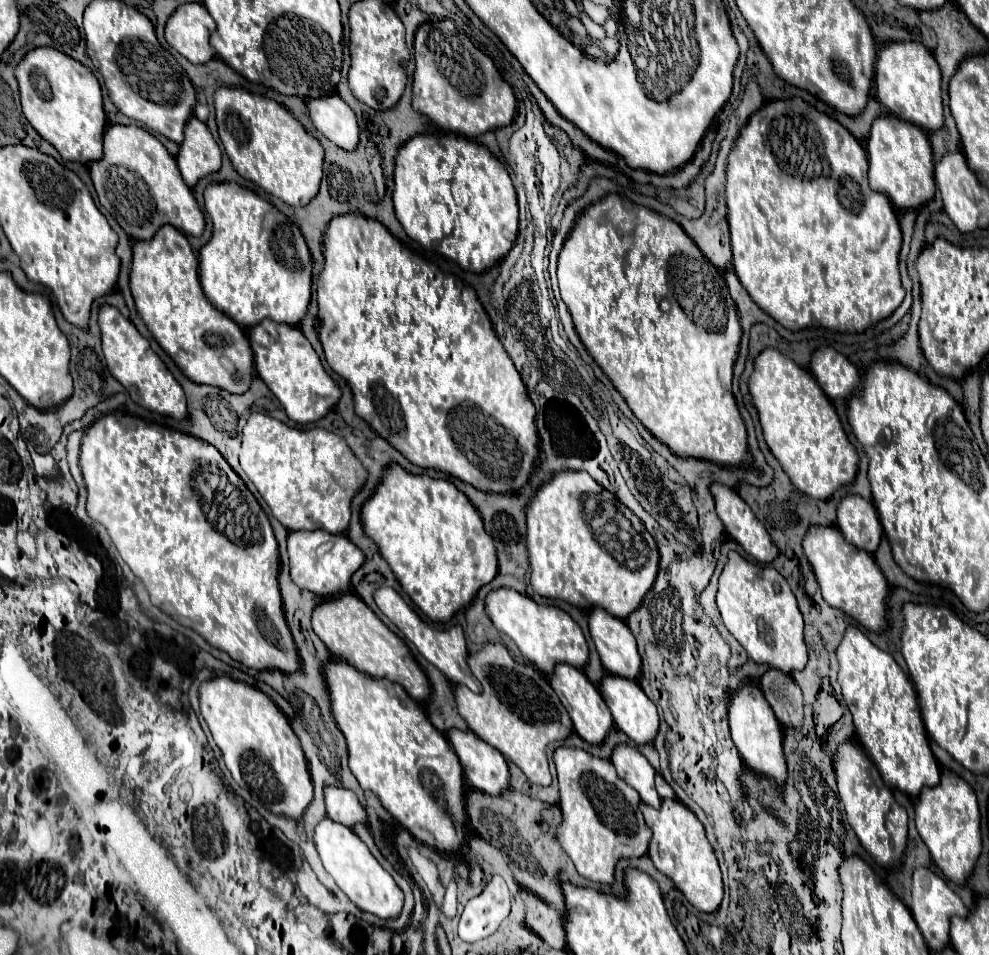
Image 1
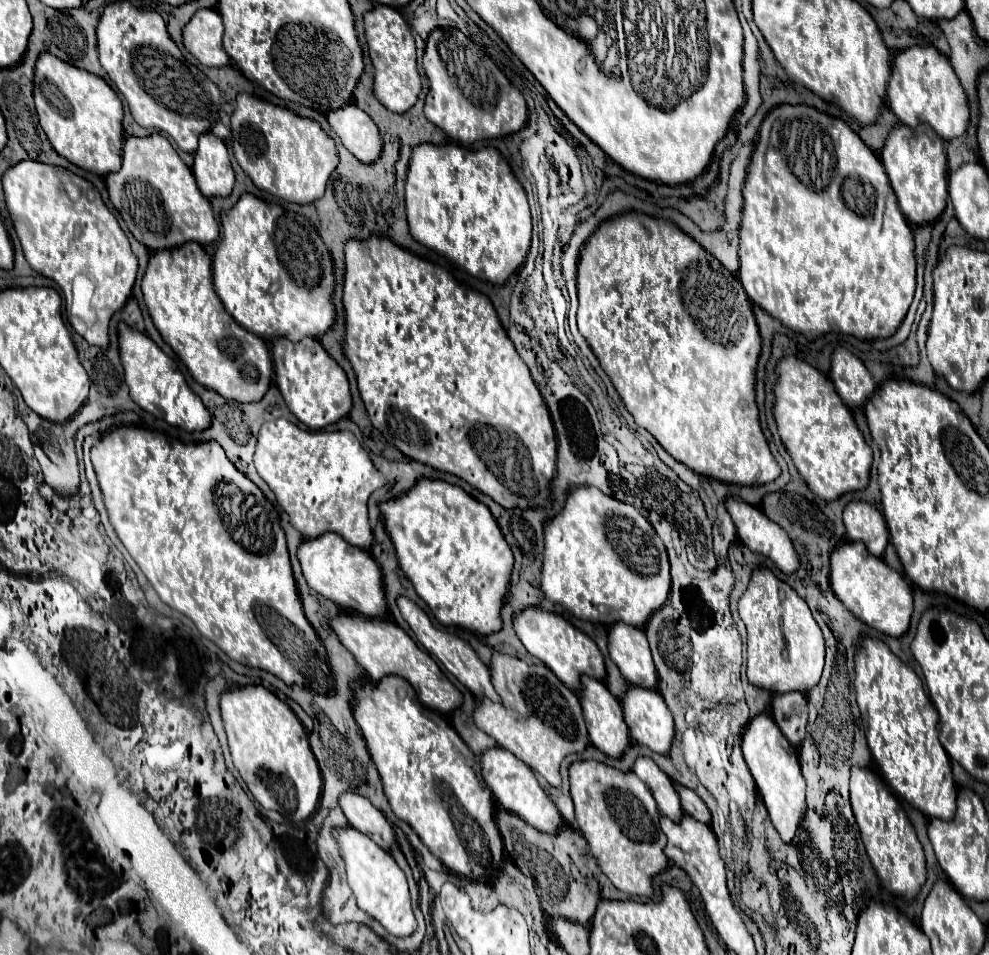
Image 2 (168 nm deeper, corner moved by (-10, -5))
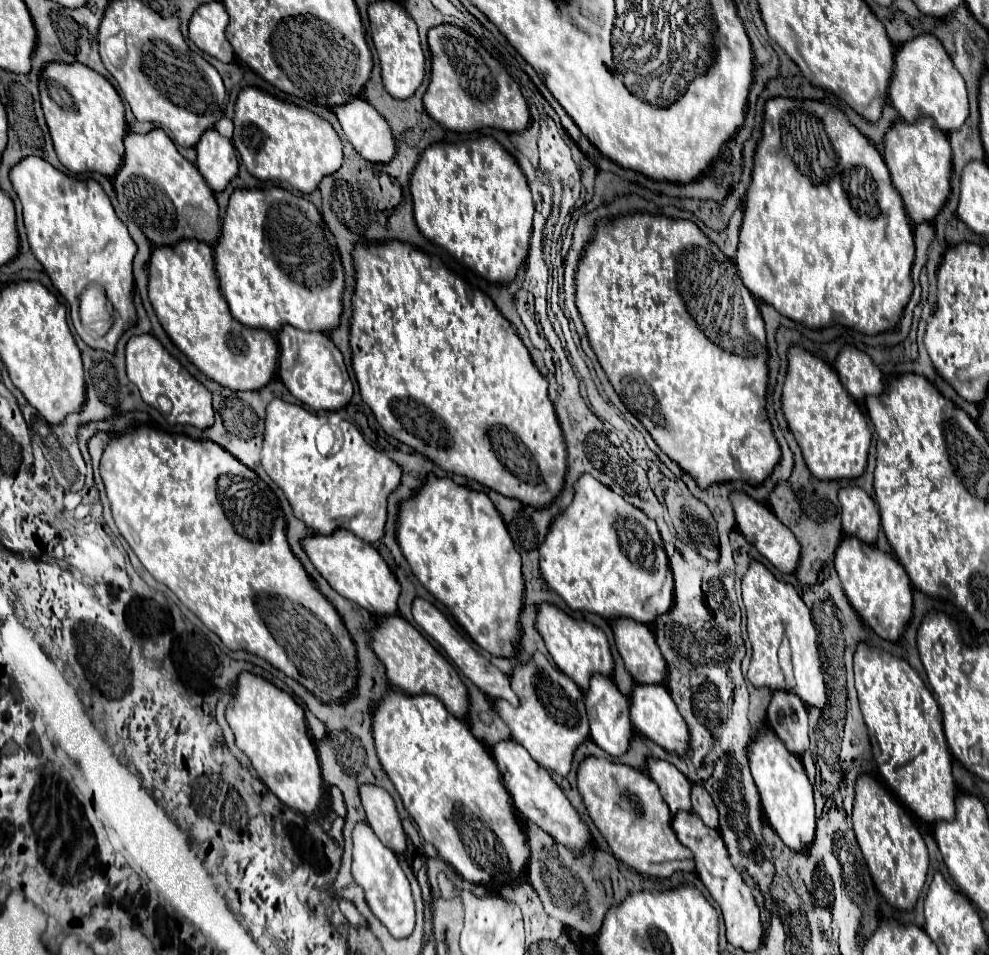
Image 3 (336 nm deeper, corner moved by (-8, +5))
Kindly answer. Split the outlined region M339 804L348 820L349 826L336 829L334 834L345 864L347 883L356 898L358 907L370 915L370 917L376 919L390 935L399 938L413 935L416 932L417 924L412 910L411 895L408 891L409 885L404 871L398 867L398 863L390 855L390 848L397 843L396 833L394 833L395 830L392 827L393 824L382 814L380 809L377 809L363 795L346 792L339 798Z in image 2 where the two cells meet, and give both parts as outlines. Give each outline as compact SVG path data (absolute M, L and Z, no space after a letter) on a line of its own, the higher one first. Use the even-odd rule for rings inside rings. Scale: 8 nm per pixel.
M350 792L342 794L339 804L349 826L370 837L384 851L390 852L390 848L397 843L396 833L393 824L380 809L363 795Z
M354 827L338 828L334 832L347 872L347 883L362 911L376 919L394 937L406 938L416 932L411 895L404 871L390 852L376 845L370 837Z

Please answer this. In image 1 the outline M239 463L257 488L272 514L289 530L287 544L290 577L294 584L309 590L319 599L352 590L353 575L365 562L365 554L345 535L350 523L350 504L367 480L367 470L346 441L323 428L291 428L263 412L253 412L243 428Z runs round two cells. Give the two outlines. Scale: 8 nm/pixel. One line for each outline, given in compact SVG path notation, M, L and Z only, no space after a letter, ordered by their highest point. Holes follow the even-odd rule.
M253 412L243 428L239 463L272 510L274 518L289 531L325 530L330 534L345 533L351 519L350 504L367 480L367 470L342 437L323 428L291 428L263 412Z
M325 530L289 531L287 544L292 582L303 590L313 592L319 599L351 591L353 575L365 562L364 552L345 533L330 534Z

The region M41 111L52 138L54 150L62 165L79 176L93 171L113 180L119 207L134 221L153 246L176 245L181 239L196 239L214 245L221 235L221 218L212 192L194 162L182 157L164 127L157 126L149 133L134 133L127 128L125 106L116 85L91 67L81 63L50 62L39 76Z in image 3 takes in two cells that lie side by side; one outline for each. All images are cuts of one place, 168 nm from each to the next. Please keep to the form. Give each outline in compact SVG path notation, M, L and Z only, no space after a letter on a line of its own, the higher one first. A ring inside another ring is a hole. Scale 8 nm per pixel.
M50 62L39 76L41 111L62 165L79 176L93 171L113 178L125 153L125 106L116 85L81 63Z
M159 125L145 134L134 133L128 129L123 137L123 144L123 161L112 180L124 215L140 227L153 246L176 245L181 239L196 239L214 245L221 235L221 218L215 192L208 187L196 164L180 155L170 133Z

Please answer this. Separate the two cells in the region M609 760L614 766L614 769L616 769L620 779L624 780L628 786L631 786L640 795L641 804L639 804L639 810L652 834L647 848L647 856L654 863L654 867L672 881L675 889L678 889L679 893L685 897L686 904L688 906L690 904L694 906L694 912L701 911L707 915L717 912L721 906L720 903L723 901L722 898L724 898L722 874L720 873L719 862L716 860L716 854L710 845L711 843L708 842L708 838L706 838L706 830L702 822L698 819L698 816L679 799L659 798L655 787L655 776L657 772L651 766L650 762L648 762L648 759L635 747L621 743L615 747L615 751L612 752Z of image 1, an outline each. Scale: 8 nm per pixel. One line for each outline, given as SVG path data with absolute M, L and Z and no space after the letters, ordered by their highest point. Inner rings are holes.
M621 743L610 755L610 762L618 776L640 795L641 802L657 809L661 798L655 787L656 770L635 747Z
M661 799L661 806L657 809L641 802L639 810L652 834L647 856L654 867L672 881L675 889L685 897L686 904L694 906L694 912L701 911L707 915L717 912L724 898L722 874L698 816L679 799Z

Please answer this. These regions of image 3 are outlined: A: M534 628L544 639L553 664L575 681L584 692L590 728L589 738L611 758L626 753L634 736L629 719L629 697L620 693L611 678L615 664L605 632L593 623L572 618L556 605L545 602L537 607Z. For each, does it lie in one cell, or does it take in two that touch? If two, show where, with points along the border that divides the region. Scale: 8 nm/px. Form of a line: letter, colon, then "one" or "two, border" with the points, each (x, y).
A: two, border (610, 676), (595, 673), (589, 679), (588, 688), (584, 693)

